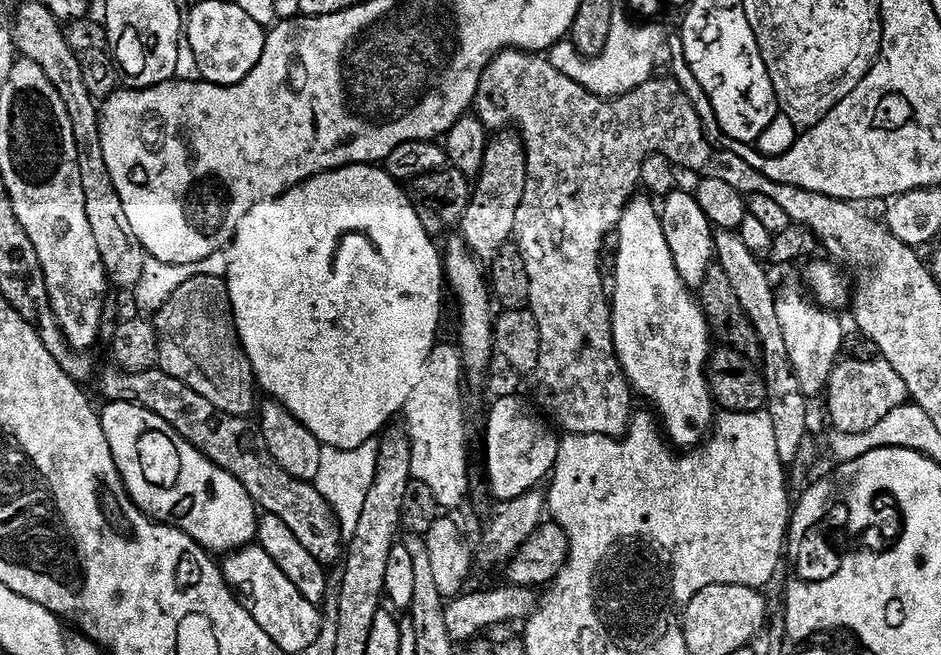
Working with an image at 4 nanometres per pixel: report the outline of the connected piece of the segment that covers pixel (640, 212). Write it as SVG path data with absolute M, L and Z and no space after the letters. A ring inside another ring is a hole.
M640 199L629 200L618 229L616 289L610 292L616 357L633 393L653 404L667 443L676 450L695 450L705 443L714 423L706 371L714 337L693 289L684 285L674 266L657 205Z

